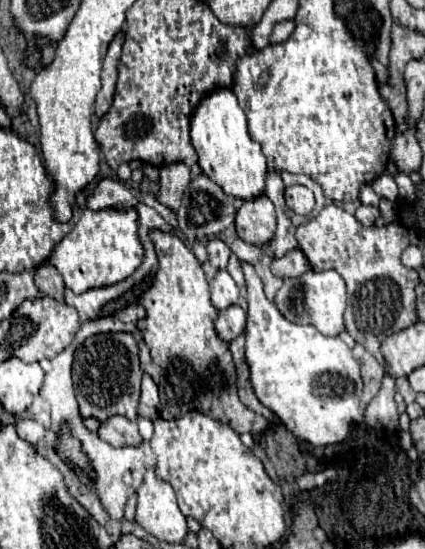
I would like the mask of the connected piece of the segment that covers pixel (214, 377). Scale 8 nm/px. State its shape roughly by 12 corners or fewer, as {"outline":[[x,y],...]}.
{"outline":[[176,233],[138,321],[160,365],[162,419],[200,411],[236,433],[268,421],[240,403],[206,275]]}

